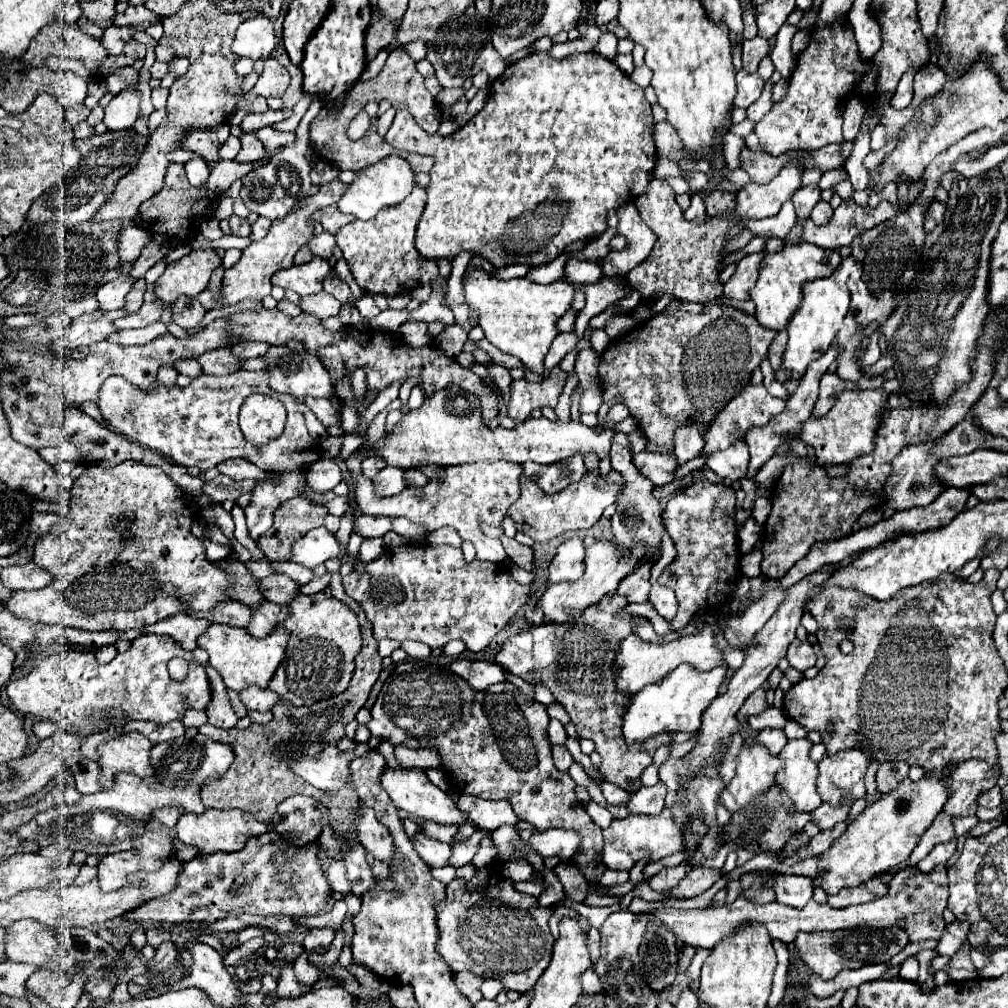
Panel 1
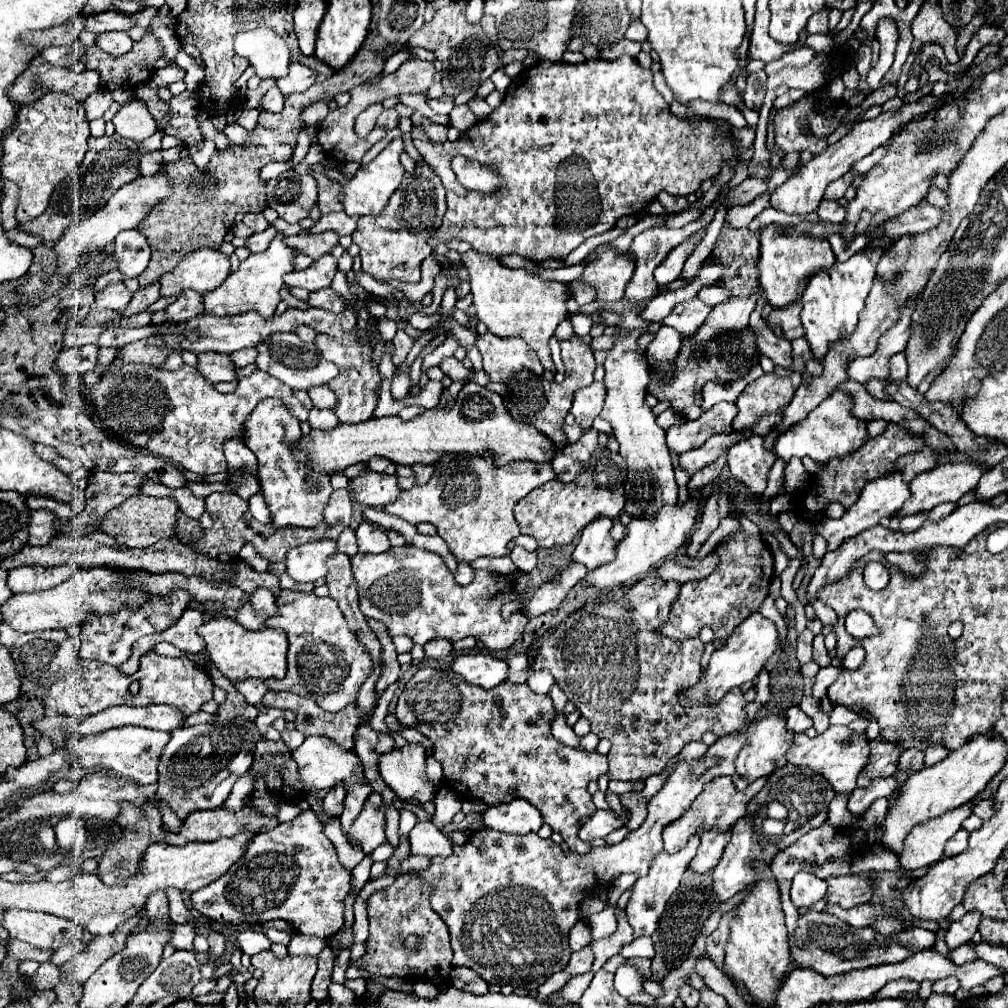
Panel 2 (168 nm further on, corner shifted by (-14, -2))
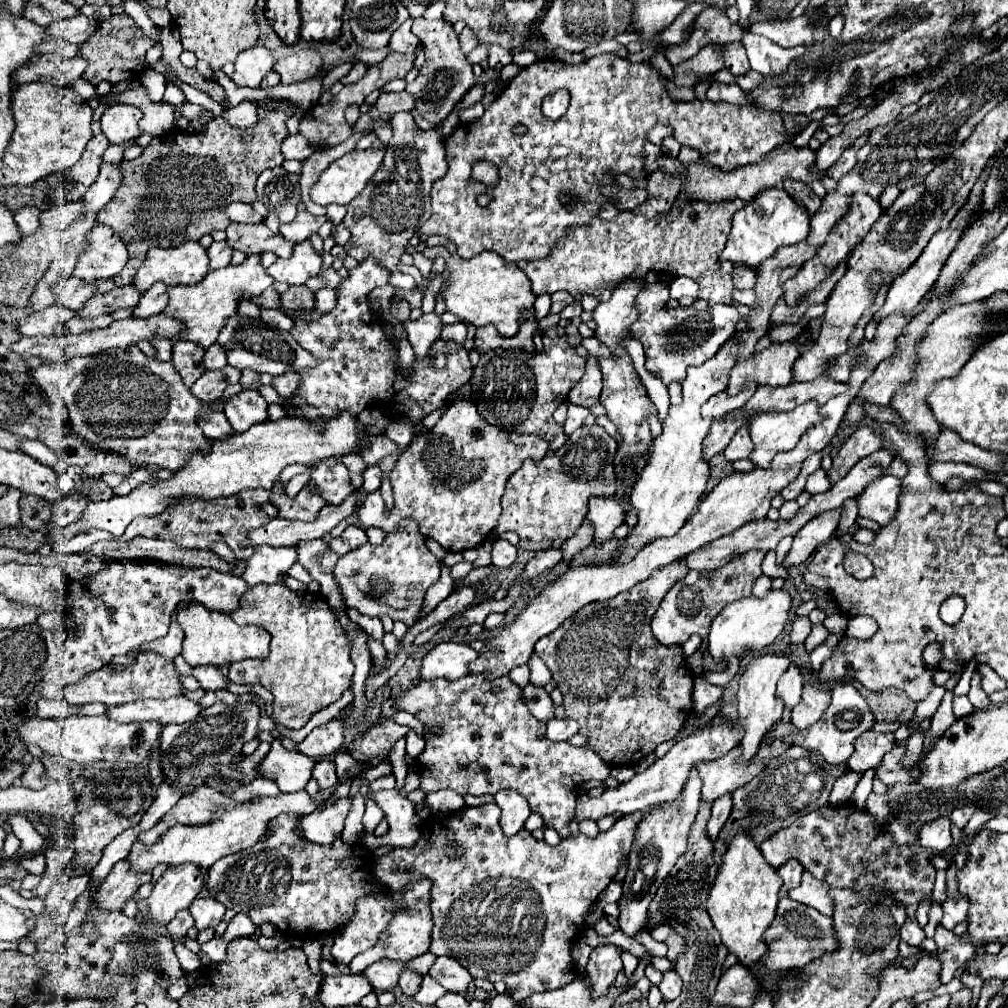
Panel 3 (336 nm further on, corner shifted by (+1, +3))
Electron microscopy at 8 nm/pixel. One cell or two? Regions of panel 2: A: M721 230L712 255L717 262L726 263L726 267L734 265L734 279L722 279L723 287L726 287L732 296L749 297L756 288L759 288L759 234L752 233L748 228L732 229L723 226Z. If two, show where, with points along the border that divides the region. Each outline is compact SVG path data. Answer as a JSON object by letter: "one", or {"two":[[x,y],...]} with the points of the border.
{"A":"one"}

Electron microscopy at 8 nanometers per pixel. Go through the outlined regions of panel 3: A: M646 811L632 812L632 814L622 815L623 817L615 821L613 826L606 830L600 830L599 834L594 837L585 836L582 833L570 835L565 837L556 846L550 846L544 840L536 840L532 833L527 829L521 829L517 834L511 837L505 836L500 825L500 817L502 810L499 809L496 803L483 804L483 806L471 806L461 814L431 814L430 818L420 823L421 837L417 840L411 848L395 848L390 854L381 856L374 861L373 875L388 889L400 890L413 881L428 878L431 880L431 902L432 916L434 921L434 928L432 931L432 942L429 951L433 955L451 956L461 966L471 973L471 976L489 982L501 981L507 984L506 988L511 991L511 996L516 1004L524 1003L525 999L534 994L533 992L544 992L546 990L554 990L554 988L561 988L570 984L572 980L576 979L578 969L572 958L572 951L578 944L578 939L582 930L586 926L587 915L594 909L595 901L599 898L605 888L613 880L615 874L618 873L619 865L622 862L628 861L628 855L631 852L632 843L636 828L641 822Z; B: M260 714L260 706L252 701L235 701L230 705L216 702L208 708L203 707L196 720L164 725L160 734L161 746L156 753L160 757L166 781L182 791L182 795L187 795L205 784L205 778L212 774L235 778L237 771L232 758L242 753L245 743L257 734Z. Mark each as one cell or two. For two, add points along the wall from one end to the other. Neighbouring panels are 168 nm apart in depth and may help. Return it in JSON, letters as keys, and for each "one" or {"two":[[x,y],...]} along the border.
{"A":"one","B":"one"}

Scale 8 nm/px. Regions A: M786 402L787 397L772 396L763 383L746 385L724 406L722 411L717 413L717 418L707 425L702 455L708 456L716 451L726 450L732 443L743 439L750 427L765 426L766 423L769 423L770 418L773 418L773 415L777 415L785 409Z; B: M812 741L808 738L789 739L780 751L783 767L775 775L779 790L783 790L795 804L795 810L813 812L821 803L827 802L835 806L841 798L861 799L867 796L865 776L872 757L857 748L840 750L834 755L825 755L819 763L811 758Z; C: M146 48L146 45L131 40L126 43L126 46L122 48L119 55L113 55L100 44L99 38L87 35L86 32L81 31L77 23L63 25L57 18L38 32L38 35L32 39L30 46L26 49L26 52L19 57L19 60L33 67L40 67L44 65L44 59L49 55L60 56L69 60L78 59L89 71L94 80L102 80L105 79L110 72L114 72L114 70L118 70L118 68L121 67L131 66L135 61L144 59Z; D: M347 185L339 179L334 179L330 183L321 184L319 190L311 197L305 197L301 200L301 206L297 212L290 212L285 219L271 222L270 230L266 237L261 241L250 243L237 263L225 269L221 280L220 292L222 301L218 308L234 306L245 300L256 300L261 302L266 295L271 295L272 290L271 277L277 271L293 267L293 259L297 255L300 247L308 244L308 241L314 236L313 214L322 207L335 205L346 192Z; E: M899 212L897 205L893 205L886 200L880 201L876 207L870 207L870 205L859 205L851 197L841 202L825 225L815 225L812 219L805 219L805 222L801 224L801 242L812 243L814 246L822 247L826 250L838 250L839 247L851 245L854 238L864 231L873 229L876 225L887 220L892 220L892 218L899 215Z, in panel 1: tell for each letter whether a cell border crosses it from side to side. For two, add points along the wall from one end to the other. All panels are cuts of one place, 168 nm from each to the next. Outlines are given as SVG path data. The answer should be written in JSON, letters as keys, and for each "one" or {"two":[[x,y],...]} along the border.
{"A":"one","B":{"two":[[819,763],[817,765],[816,790],[823,801]]},"C":"one","D":"one","E":"one"}

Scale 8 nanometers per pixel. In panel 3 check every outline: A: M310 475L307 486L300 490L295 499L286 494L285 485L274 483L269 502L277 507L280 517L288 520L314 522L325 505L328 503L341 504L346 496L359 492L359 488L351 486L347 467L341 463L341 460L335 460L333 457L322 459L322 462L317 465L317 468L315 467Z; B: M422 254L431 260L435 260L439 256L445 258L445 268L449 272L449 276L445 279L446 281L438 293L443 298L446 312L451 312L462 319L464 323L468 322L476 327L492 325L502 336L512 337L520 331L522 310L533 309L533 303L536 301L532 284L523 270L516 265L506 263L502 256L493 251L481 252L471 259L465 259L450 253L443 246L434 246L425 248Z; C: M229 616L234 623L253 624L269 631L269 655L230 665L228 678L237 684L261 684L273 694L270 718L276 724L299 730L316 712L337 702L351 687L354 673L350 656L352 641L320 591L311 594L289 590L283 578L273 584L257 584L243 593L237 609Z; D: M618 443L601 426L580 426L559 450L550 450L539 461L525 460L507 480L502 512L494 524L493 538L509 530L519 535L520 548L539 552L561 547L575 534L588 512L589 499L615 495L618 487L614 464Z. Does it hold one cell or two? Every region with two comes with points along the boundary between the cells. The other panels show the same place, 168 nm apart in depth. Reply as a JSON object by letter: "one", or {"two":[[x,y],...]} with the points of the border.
{"A":{"two":[[307,485],[309,488],[316,490],[328,502]]},"B":"one","C":"one","D":"one"}

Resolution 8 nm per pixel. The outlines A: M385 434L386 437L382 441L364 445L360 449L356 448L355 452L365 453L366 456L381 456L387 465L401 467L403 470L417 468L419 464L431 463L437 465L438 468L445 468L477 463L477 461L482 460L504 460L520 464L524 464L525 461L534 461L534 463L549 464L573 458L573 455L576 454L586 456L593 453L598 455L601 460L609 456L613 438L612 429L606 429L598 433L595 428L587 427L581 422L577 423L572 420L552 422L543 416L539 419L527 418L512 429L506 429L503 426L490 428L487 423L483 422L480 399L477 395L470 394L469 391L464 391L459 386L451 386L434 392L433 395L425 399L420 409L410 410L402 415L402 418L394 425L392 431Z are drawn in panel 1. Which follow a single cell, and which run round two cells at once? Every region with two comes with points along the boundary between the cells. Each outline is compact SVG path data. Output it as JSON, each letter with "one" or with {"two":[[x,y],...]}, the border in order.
{"A":"one"}

